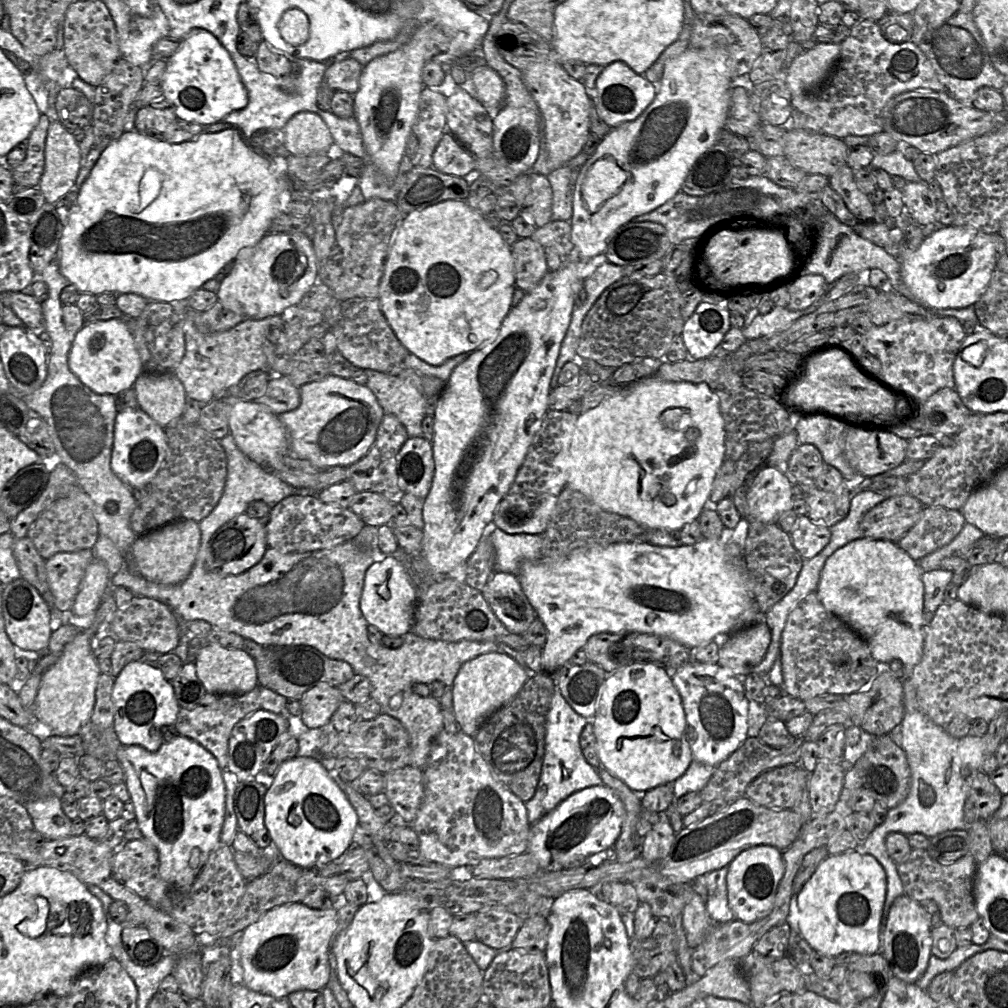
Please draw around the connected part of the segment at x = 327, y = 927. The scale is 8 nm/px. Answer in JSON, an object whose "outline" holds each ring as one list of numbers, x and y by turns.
{"outline":[[289,903,269,910,239,935,239,983,253,991,275,998,288,999,290,993,298,990,322,991,330,980,330,945,333,944,333,934,337,924,337,908,335,907,313,909,302,903]]}

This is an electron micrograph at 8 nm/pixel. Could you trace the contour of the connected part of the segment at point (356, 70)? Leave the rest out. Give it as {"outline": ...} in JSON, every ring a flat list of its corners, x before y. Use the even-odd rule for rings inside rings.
{"outline":[[344,57,328,64,324,73,324,82,334,91,355,94,363,66,351,57]]}

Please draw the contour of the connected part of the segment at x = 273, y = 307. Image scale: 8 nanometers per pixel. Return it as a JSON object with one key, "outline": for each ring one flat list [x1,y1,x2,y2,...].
{"outline":[[286,232,267,233,255,246,239,251,232,272,223,280,216,294,218,301,229,310,242,314,246,318,262,320,281,315,286,309,294,309,317,281,318,262,312,240,307,235]]}

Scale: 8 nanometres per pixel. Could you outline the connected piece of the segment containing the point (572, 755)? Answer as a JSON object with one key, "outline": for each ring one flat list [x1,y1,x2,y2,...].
{"outline":[[556,688,547,715,545,753,540,780,535,795,525,802,530,825,552,812,572,794,604,784,598,770,589,765,584,758,580,747,580,735,587,723,593,724,593,716,585,718,575,712]]}

